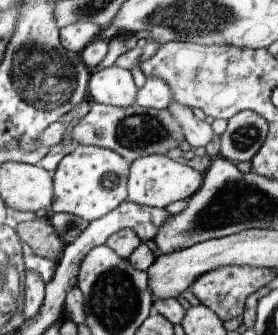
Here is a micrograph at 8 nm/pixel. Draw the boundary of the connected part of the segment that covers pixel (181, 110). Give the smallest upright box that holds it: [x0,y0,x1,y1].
[169,99,214,149]

